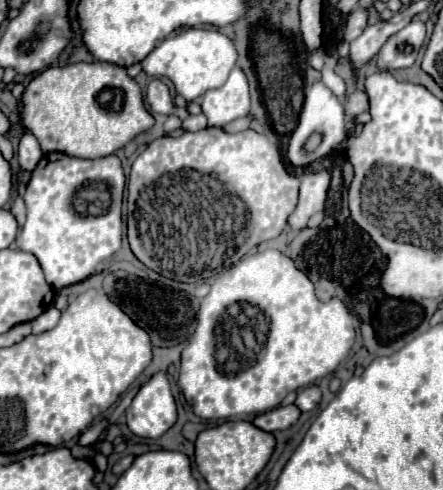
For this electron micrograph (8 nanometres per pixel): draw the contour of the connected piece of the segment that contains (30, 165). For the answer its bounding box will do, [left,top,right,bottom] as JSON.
[18,133,42,171]

